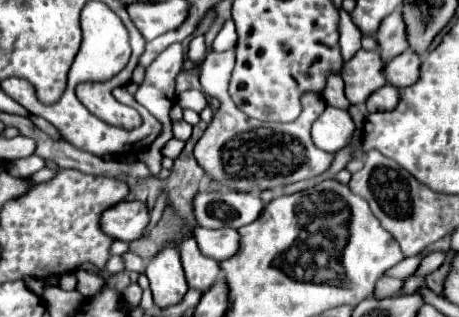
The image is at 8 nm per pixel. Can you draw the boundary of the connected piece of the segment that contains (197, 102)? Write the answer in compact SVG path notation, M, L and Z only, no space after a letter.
M186 90L182 94L178 94L178 106L182 108L192 108L194 112L202 112L206 106L208 106L208 100L206 100L206 94L201 90Z

